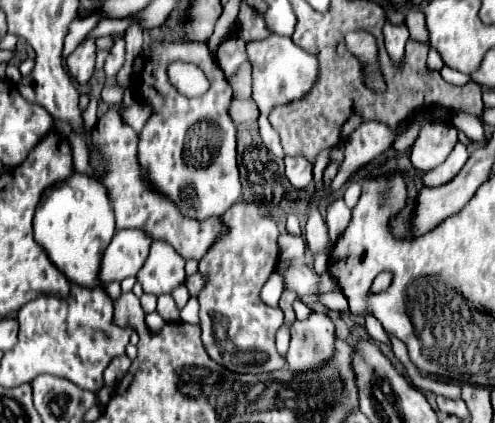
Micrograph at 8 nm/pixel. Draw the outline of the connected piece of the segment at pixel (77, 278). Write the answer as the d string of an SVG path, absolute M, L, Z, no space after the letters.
M73 173L67 181L53 185L43 197L35 221L33 221L35 241L47 251L55 267L75 285L81 287L101 287L109 291L109 297L115 299L121 295L119 283L103 285L99 279L99 267L105 247L111 243L113 229L113 209L107 197L107 189L97 183L93 177L83 173Z

